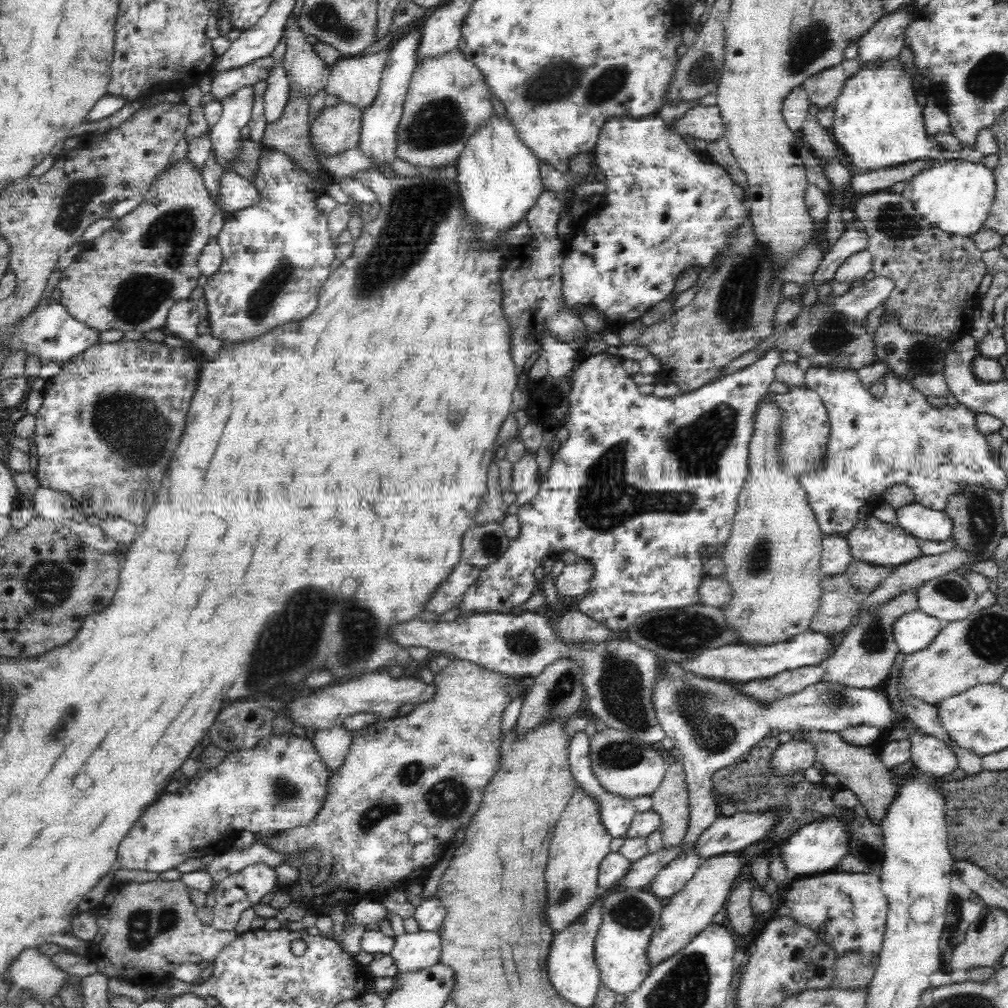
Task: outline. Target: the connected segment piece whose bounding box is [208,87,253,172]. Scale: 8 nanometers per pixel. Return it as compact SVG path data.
M242 87L221 100L223 111L219 121L209 132L211 153L216 155L222 169L233 170L235 160L240 156L244 140L240 130L248 124L252 110L253 87Z

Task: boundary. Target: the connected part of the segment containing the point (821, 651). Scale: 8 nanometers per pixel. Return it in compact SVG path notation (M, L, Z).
M816 631L796 634L788 641L776 642L775 645L738 645L732 642L720 648L709 648L689 661L681 662L685 671L703 678L716 678L726 682L744 684L753 680L773 678L785 670L794 670L803 666L823 665L828 654L832 653L830 638Z

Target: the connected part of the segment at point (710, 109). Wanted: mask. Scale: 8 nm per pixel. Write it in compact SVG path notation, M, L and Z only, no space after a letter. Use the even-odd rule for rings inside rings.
M700 103L688 108L678 120L666 122L676 133L692 136L707 143L715 141L724 134L723 117L718 105L703 106Z

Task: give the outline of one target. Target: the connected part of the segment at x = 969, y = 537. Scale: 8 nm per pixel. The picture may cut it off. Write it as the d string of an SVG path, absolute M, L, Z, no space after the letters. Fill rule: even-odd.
M970 486L961 488L949 499L945 513L952 519L952 549L968 553L970 559L977 561L994 560L994 552L1005 536L1001 517L1001 494L998 491Z

